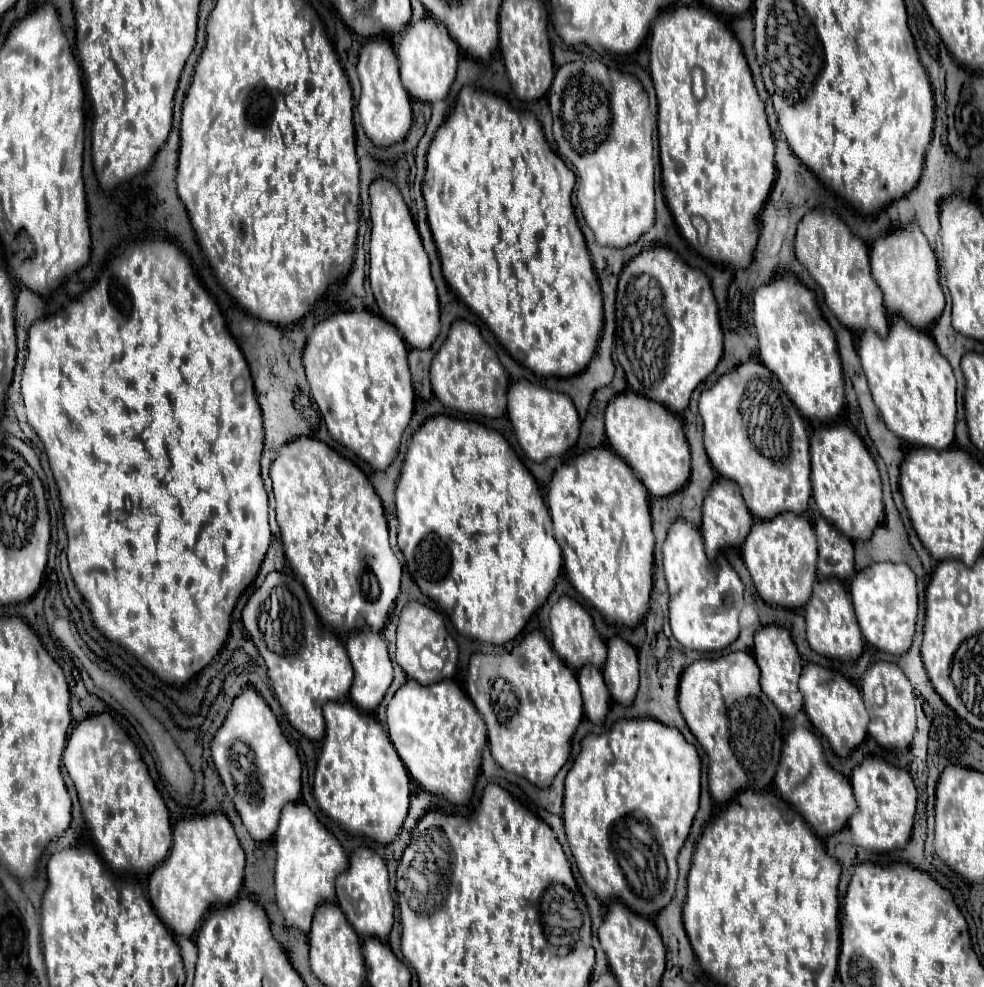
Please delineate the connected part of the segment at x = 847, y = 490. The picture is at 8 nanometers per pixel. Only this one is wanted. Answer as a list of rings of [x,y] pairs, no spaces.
[[[825,424],[811,436],[811,484],[819,512],[851,540],[867,540],[883,522],[879,470],[863,440],[847,424]]]

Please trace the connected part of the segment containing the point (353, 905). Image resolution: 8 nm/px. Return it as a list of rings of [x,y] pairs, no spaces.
[[[367,846],[357,848],[351,854],[349,868],[337,876],[337,904],[347,914],[351,926],[355,926],[359,936],[377,936],[387,940],[393,926],[393,900],[389,892],[389,874],[387,866],[377,852]]]

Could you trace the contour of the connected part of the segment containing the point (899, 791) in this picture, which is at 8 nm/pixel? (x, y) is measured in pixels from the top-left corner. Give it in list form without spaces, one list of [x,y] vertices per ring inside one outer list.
[[[869,756],[853,768],[851,786],[857,800],[857,812],[849,818],[849,830],[855,844],[871,852],[903,848],[909,842],[917,810],[917,788],[911,774],[879,756]]]

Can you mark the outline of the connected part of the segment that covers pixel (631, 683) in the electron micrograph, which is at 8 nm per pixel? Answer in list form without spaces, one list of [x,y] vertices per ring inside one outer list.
[[[621,636],[609,638],[607,648],[609,648],[609,654],[607,654],[607,662],[603,668],[607,688],[615,702],[629,706],[639,688],[637,652]]]

